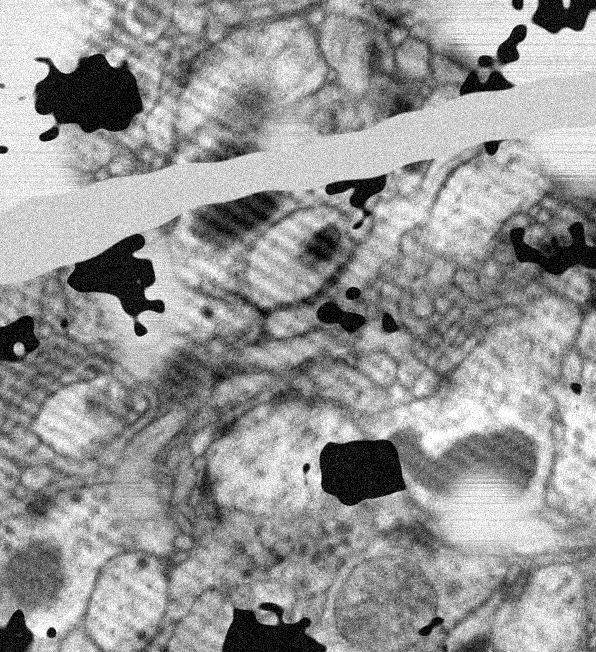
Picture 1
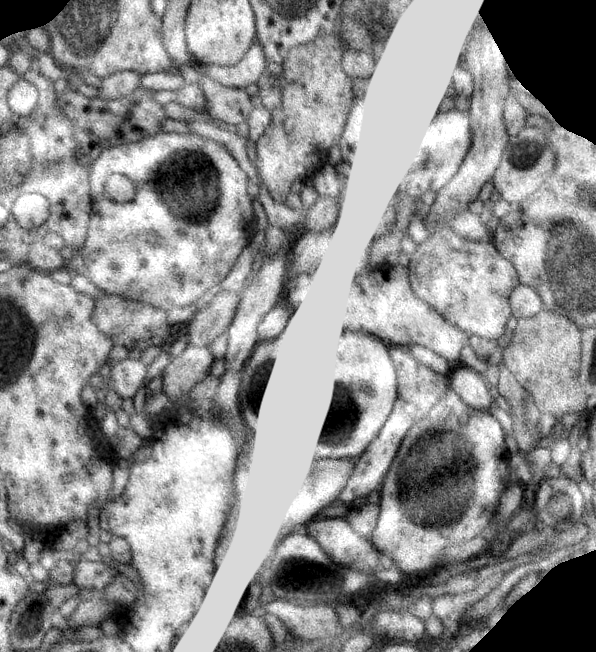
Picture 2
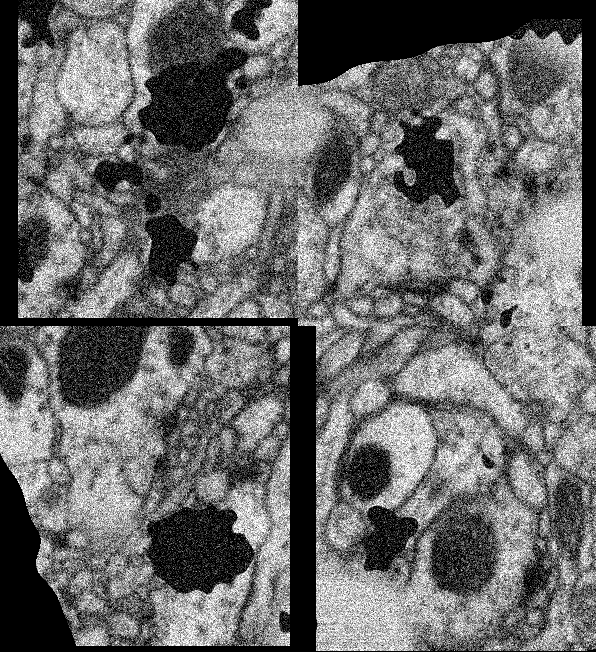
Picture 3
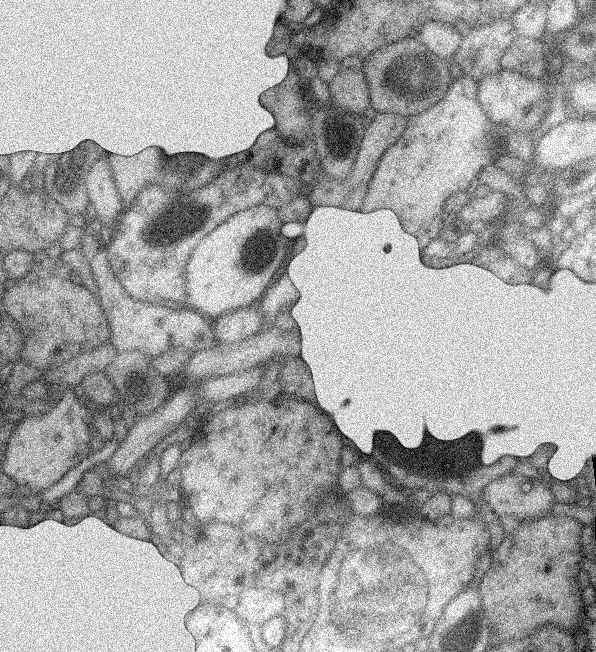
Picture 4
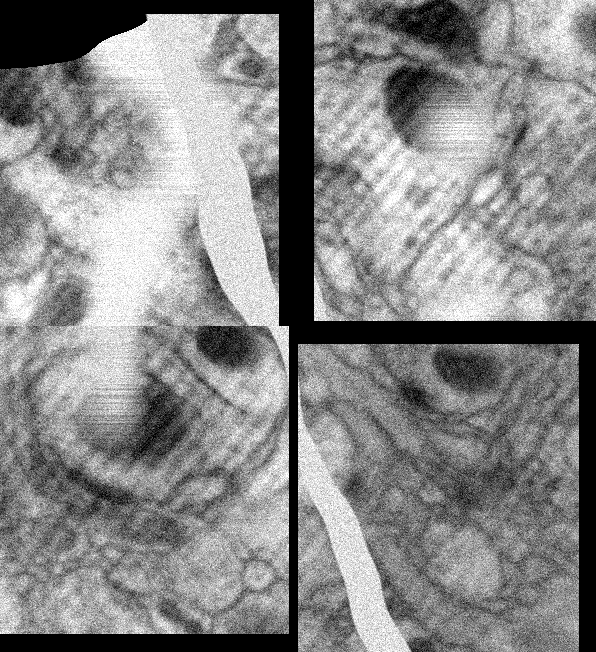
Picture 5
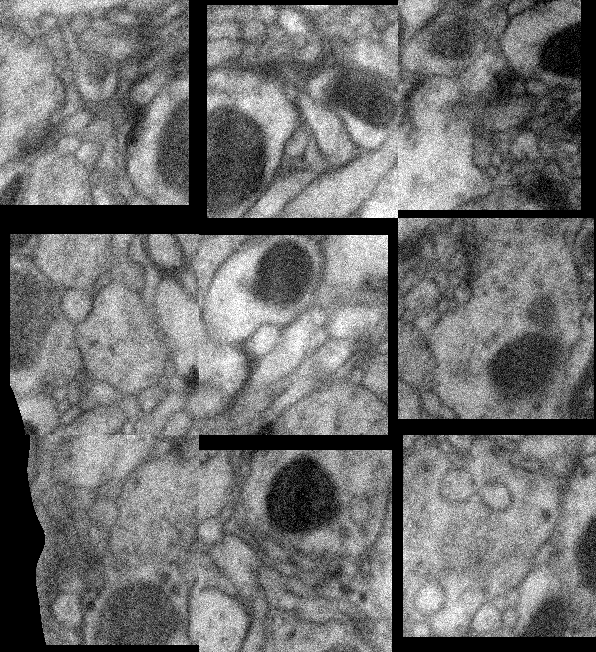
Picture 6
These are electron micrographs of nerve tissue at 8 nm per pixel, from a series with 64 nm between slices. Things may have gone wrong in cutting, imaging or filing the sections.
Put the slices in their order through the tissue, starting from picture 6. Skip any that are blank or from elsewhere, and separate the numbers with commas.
6, 2, 5, 3, 4, 1

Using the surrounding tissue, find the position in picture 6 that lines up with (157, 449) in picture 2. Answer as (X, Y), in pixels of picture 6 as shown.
(422, 224)

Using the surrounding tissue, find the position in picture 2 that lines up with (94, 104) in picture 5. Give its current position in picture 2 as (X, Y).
(56, 598)

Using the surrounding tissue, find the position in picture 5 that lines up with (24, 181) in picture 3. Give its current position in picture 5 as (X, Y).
(516, 366)

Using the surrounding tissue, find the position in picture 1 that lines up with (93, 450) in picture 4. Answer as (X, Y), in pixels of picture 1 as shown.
(123, 423)

